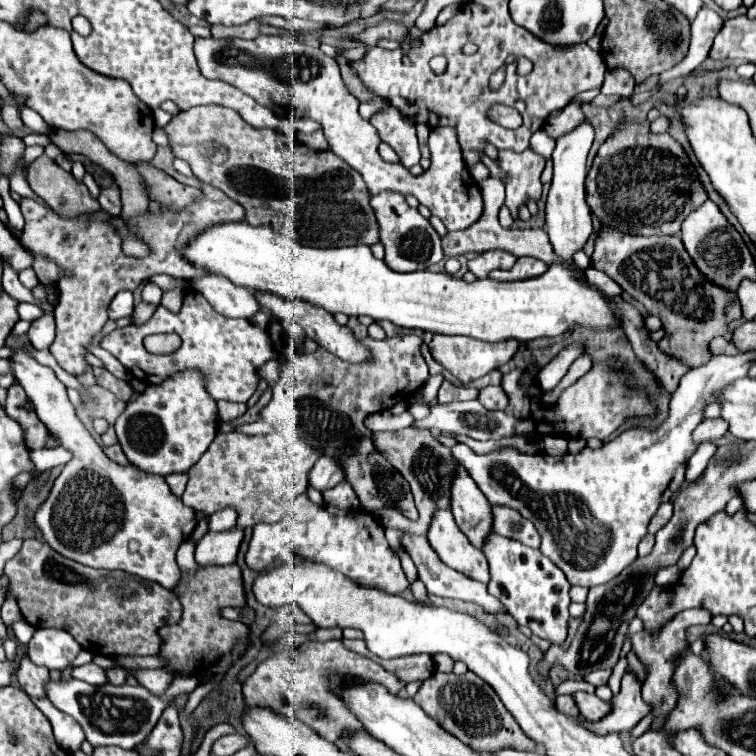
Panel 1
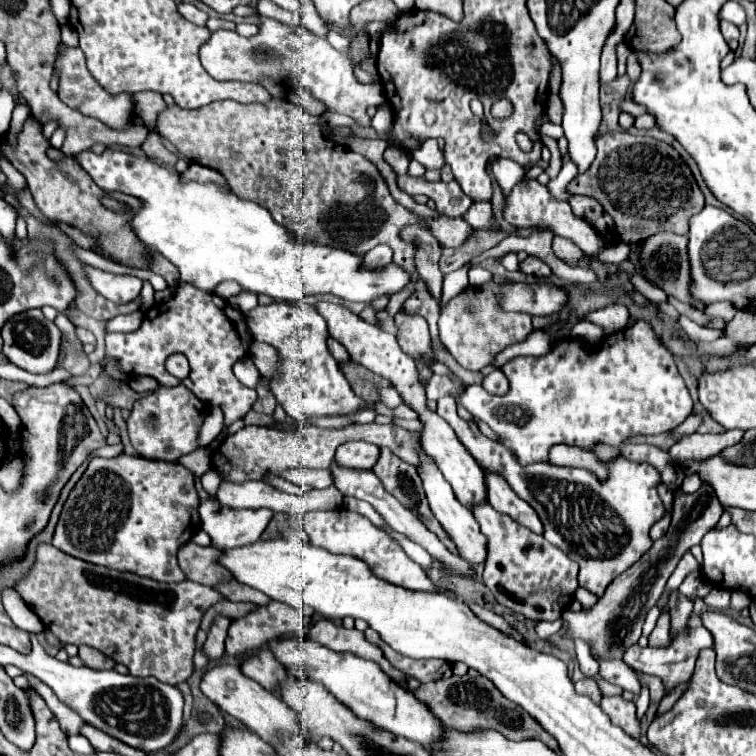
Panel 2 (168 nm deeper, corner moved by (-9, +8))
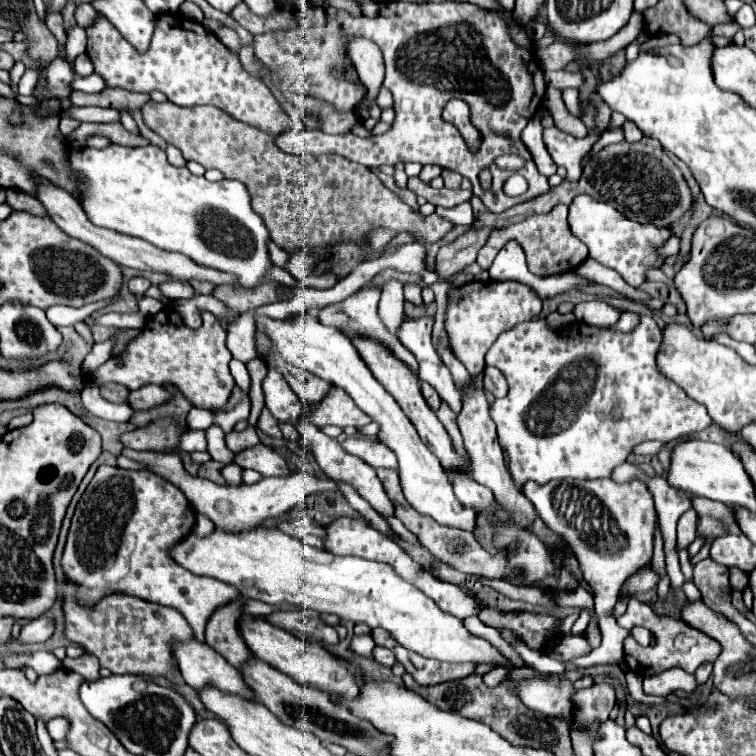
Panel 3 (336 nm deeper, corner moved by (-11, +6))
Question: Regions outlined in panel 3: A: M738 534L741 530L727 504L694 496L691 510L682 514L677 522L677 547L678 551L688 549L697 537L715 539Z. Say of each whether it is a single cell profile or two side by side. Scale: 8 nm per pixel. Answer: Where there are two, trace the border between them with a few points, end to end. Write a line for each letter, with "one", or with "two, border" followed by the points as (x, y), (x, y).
A: two, border (691, 509), (696, 514), (695, 529), (697, 536)

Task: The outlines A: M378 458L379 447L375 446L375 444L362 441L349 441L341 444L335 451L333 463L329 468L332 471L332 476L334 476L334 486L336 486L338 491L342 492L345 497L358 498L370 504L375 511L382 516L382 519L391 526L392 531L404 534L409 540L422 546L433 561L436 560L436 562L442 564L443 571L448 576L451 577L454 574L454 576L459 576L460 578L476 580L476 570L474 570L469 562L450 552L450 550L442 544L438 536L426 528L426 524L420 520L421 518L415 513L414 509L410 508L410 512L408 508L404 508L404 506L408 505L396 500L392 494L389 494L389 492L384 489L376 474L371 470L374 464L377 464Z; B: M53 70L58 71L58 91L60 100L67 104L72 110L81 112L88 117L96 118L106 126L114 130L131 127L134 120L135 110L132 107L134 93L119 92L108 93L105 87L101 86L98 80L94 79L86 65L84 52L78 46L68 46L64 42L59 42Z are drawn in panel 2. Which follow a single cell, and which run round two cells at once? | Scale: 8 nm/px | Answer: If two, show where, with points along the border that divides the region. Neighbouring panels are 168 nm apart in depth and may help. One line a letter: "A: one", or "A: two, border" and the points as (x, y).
A: two, border (333, 464), (341, 467), (370, 470)
B: one

